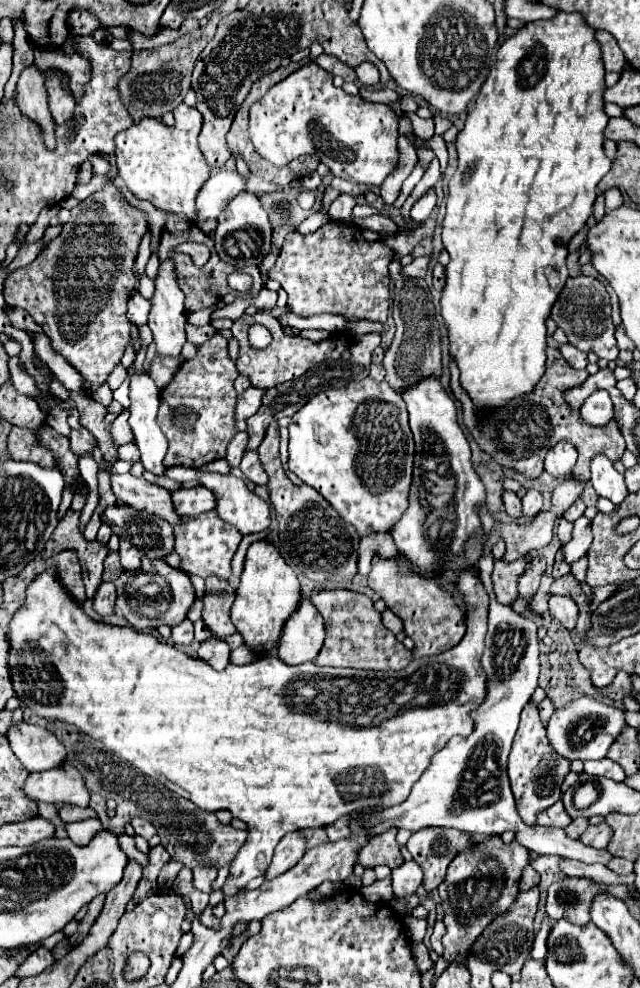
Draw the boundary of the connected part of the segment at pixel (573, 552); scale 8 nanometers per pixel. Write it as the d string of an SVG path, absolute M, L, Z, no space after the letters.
M585 516L577 518L575 520L575 528L573 528L573 538L569 544L563 546L563 552L565 556L569 558L579 558L579 556L585 555L591 546L591 528L589 528L589 520Z

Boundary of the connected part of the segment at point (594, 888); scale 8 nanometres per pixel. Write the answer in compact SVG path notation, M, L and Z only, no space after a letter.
M565 878L547 890L547 914L551 920L567 918L573 924L587 924L591 898L603 892L601 886L585 878Z

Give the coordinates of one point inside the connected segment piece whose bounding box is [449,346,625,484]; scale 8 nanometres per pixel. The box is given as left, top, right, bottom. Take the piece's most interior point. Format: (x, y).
(517, 436)

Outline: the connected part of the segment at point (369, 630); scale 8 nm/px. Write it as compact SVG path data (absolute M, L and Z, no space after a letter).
M335 588L335 590L323 590L315 596L311 596L315 608L321 612L325 618L325 628L327 628L327 638L317 654L317 664L319 666L343 666L343 668L363 668L363 670L403 670L411 662L411 650L407 650L393 632L389 632L383 622L381 614L373 608L373 600L365 594L345 590L345 588Z

